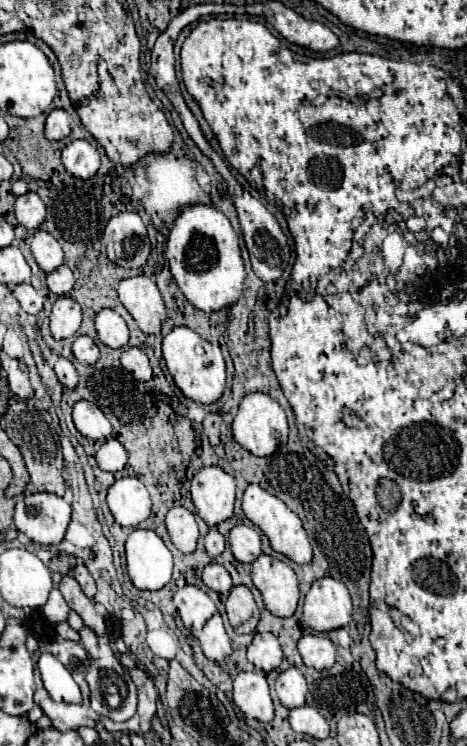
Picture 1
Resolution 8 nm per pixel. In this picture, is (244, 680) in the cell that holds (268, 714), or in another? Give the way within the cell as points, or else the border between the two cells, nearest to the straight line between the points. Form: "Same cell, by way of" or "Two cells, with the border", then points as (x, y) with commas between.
Same cell, by way of (260, 699)

